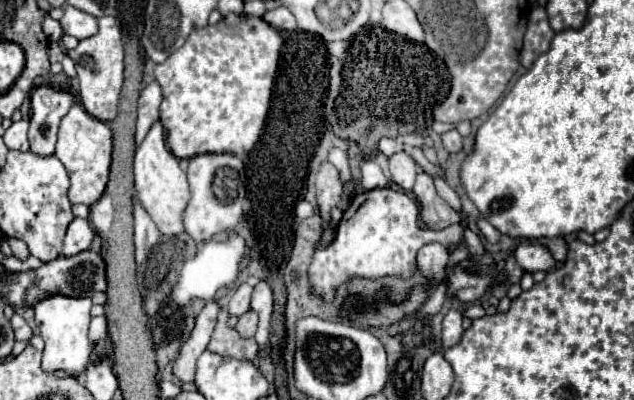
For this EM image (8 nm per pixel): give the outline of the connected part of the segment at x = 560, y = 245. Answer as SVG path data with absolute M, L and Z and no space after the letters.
M557 236L557 238L539 238L539 240L529 240L529 242L545 246L551 252L551 256L559 262L563 262L565 256L567 256L567 242L561 236Z

